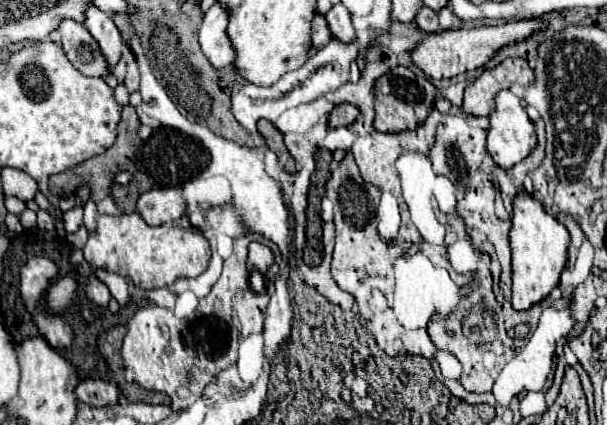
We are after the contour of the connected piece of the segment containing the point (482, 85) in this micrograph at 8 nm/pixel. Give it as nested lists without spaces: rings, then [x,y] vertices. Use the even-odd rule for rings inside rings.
[[[506,59],[494,69],[486,69],[472,85],[464,91],[462,109],[468,115],[488,117],[494,111],[494,97],[502,89],[510,89],[512,85],[528,87],[534,83],[534,71],[530,69],[526,59]]]

